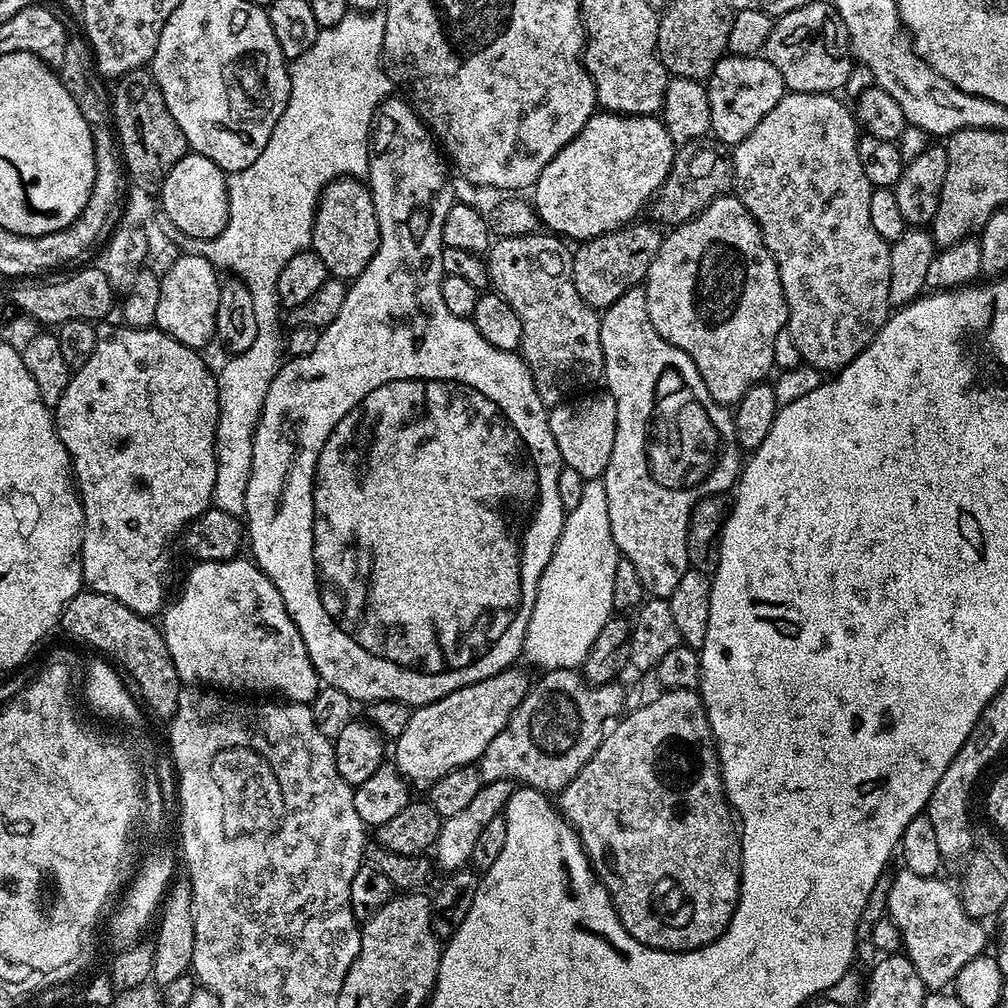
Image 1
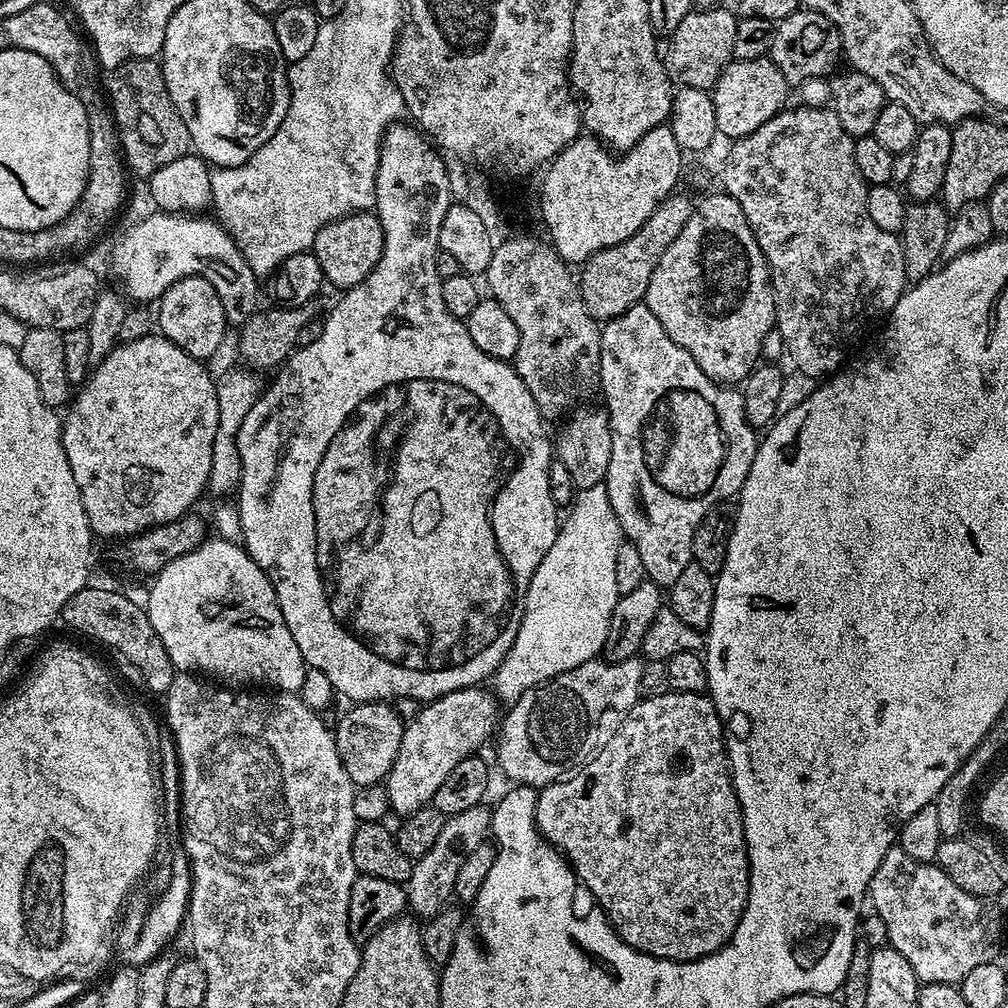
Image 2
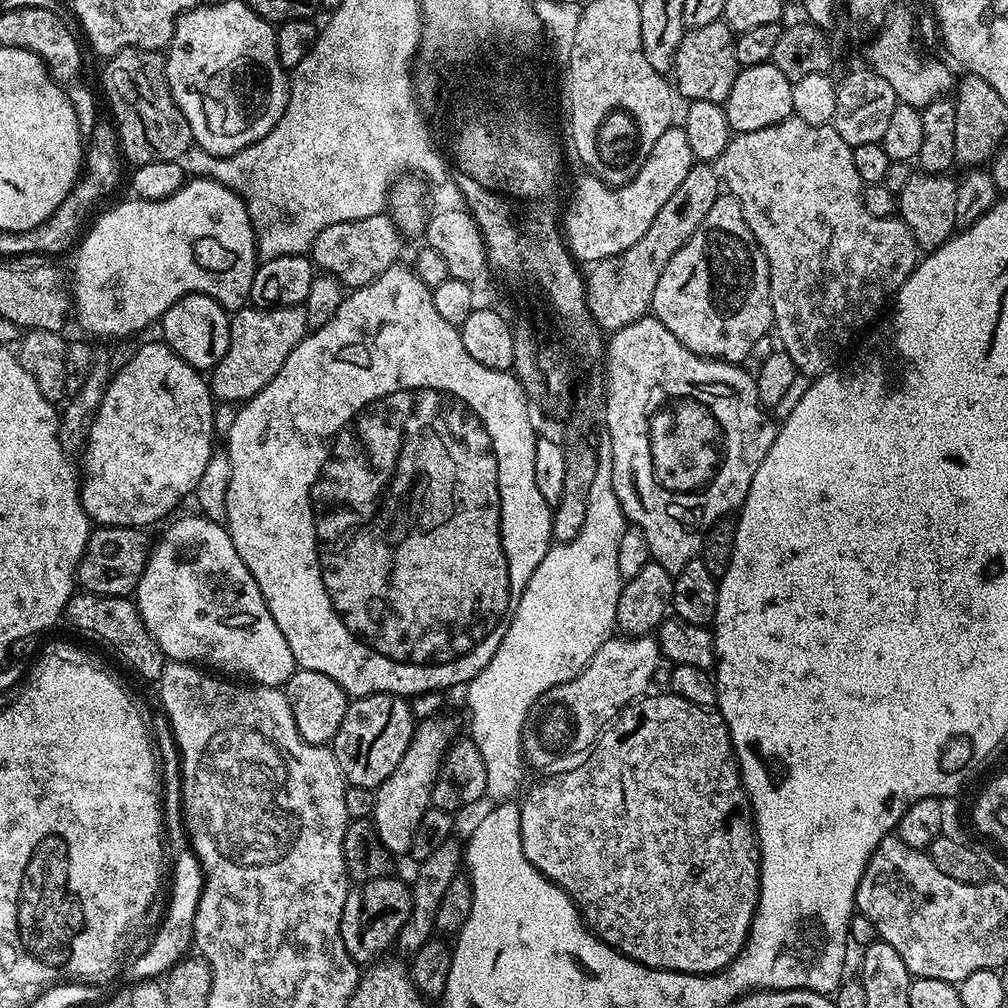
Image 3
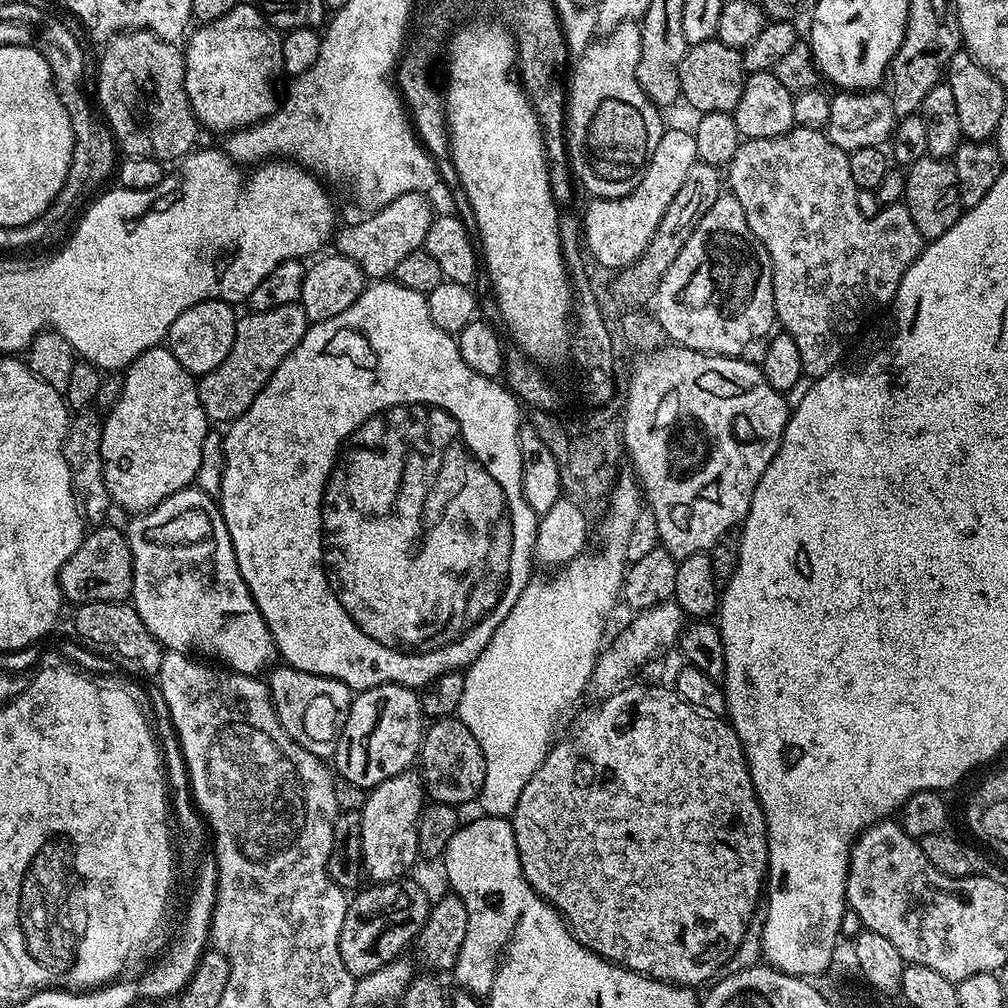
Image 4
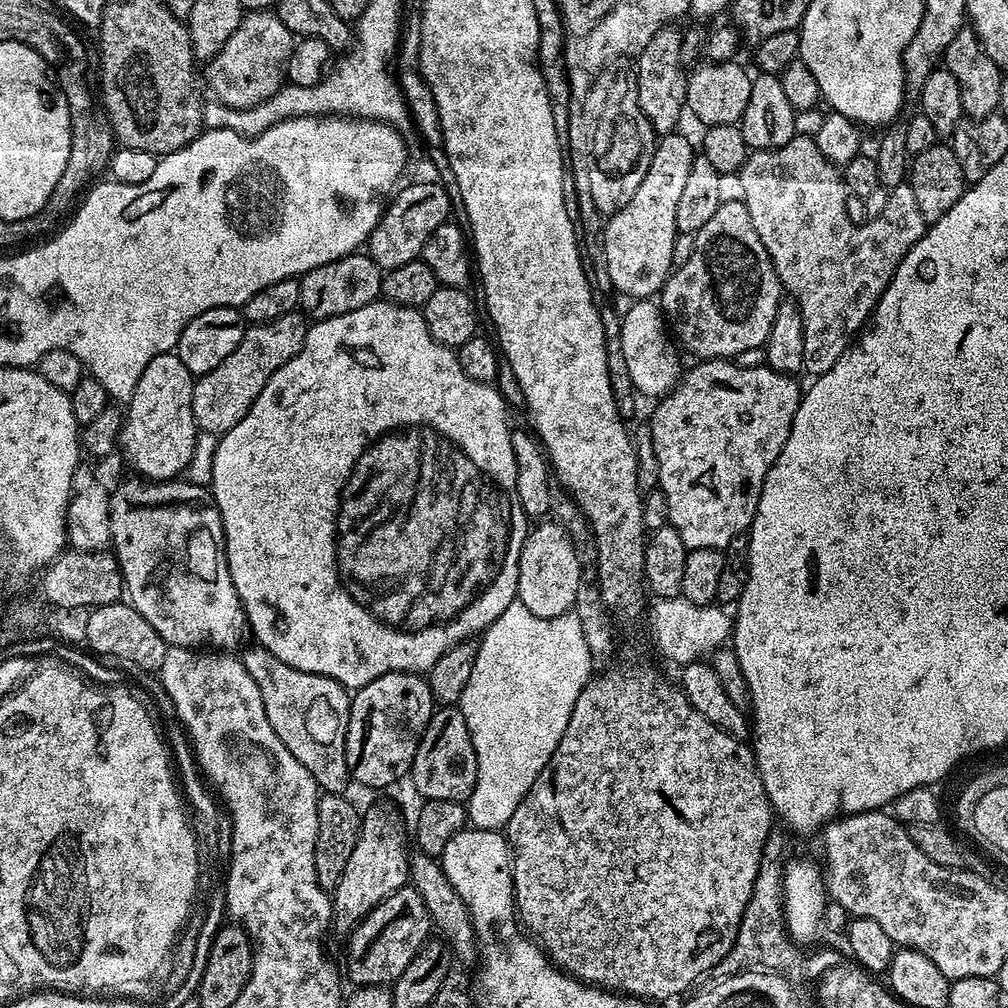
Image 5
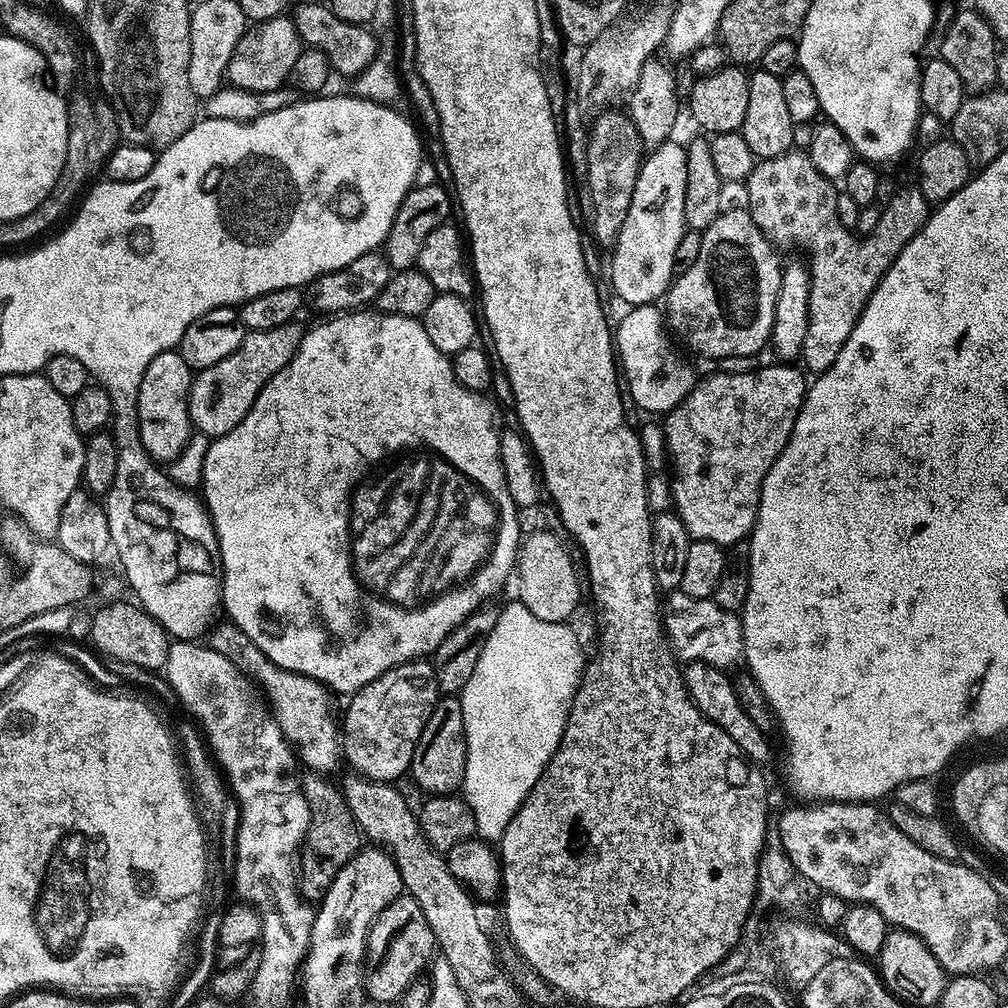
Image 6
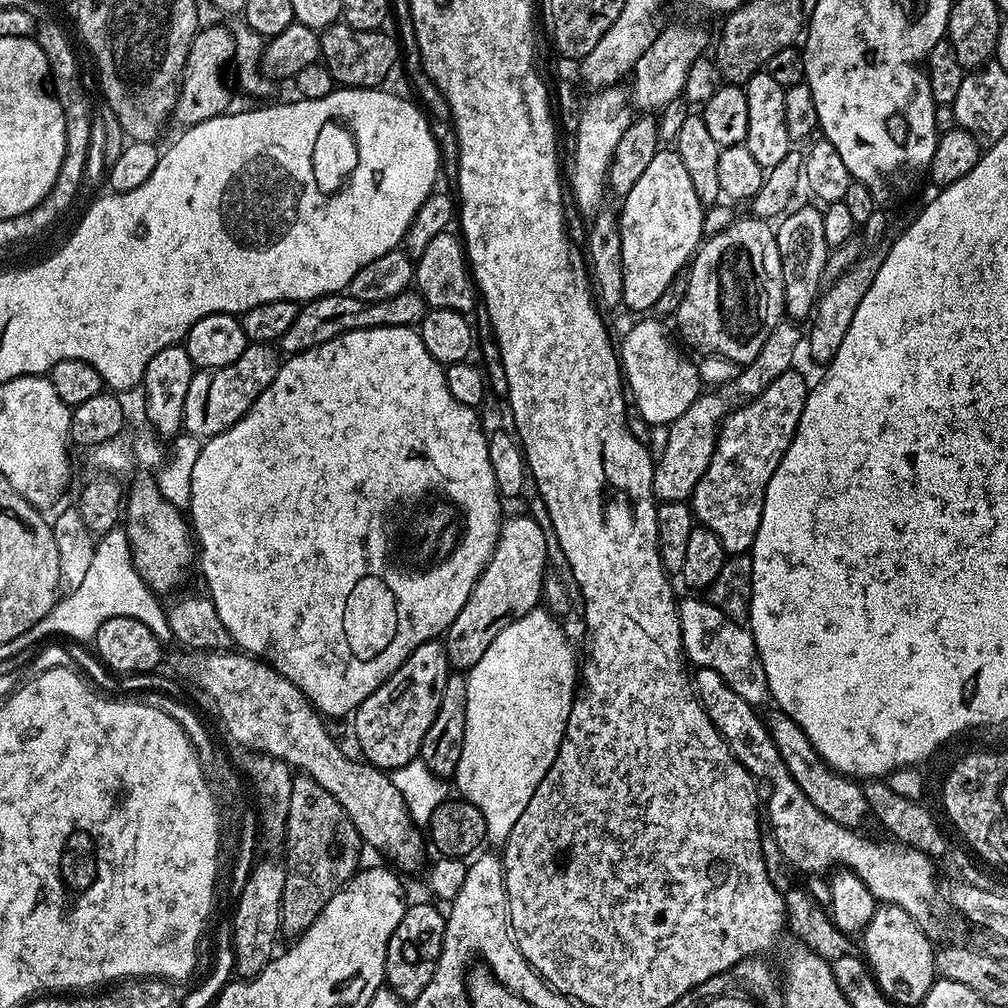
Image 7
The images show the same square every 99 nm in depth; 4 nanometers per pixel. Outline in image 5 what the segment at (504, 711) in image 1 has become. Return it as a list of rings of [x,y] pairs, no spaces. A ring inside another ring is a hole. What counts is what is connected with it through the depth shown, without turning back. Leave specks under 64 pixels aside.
[[[372,808],[369,812],[363,813],[360,821],[360,837],[354,846],[354,854],[350,854],[350,862],[346,862],[346,870],[342,870],[342,878],[337,882],[332,897],[332,919],[334,928],[343,934],[351,933],[352,929],[359,924],[378,902],[390,898],[399,888],[405,887],[410,880],[410,840],[404,837],[404,824],[400,816],[392,808]]]

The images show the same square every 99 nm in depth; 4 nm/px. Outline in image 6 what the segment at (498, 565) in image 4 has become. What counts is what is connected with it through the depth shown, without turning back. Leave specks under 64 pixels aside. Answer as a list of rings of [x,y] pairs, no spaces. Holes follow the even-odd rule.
[[[428,458],[432,460],[412,460],[401,468],[396,468],[392,476],[384,476],[376,480],[364,492],[364,500],[357,499],[354,504],[354,519],[350,524],[350,535],[352,542],[352,567],[365,588],[381,597],[387,598],[394,604],[405,606],[416,606],[429,598],[435,597],[441,592],[449,591],[453,586],[465,581],[481,564],[488,558],[492,551],[492,542],[498,523],[496,506],[488,499],[488,495],[472,480],[467,480],[453,464],[447,464],[439,458]]]

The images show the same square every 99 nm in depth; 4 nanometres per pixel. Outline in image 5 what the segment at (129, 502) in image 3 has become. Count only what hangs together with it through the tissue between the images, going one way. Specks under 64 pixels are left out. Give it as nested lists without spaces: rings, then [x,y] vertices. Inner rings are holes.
[[[172,352],[156,356],[142,370],[138,386],[134,386],[132,401],[126,405],[119,447],[145,480],[163,482],[175,480],[187,469],[194,454],[198,429],[192,409],[194,377]]]

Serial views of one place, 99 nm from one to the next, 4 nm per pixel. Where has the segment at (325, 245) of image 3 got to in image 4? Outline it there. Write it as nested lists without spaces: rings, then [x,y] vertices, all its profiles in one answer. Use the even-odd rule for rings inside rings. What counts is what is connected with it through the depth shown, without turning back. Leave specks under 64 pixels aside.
[[[423,192],[402,194],[384,208],[377,208],[365,215],[368,216],[365,220],[360,220],[349,228],[341,227],[334,236],[335,251],[356,262],[364,275],[373,281],[391,277],[398,262],[402,262],[406,254],[414,254],[423,249],[424,239],[434,219],[432,204],[428,199]]]

